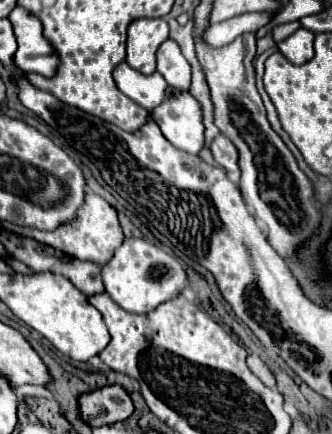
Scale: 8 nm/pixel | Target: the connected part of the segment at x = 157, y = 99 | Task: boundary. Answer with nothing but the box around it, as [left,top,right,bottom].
[113,62,167,112]

